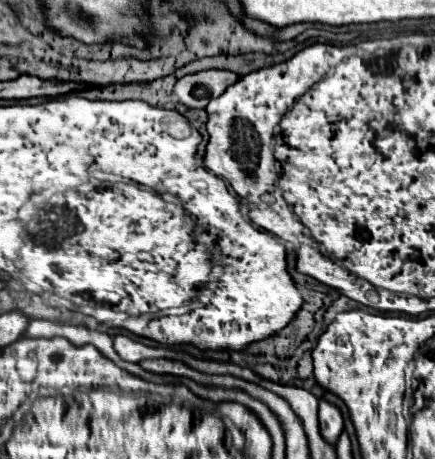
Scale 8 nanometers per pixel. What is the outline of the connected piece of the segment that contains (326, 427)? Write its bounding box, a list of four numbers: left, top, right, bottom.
[318,399,344,443]

